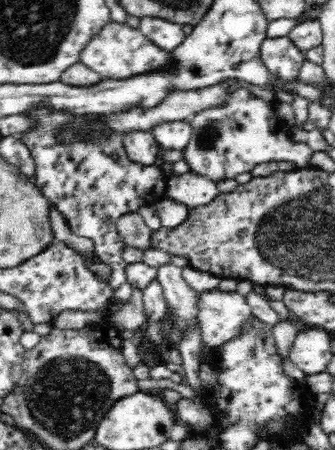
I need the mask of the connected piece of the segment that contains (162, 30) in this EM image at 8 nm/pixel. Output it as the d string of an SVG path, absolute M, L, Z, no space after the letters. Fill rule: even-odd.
M141 18L138 30L166 53L172 53L186 38L183 25L159 18Z

